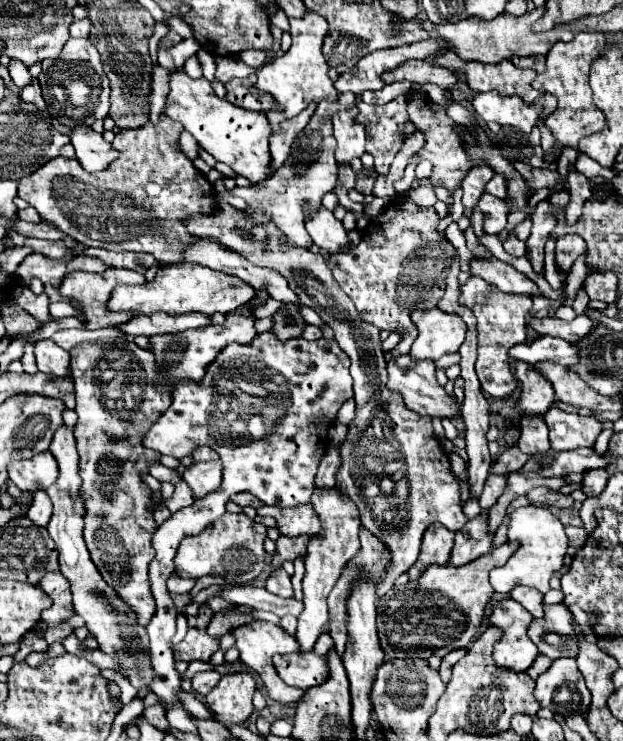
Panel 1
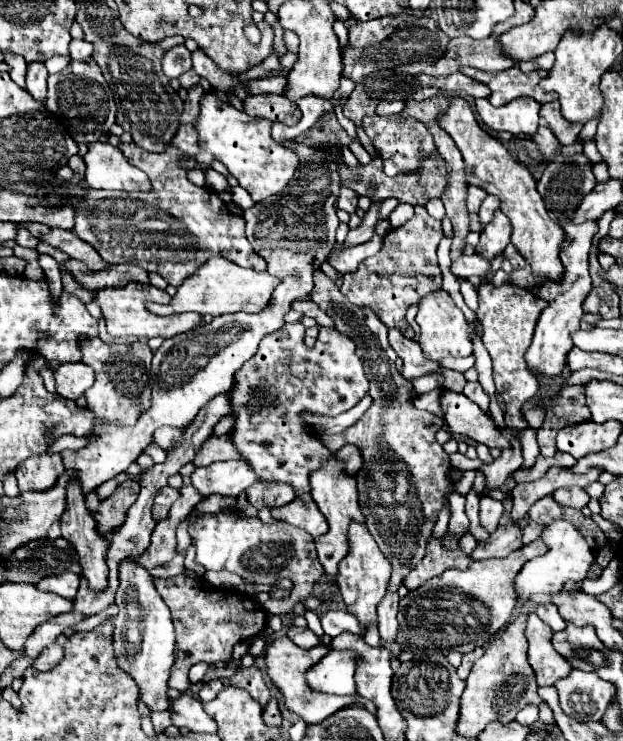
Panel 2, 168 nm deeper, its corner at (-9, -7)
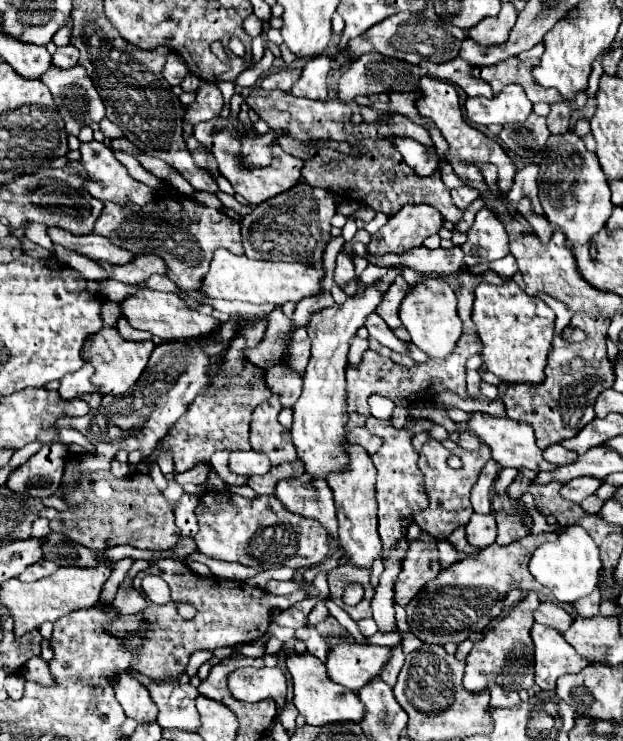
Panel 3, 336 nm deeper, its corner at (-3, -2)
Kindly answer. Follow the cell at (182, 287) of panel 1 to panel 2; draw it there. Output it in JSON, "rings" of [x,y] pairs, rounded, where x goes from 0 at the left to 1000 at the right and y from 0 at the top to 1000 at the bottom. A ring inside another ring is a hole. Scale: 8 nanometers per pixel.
{"rings":[[[339,347],[329,358],[323,358],[313,371],[297,377],[297,382],[284,390],[284,398],[274,404],[271,412],[252,412],[252,409],[236,409],[236,417],[252,425],[274,425],[274,422],[297,422],[297,420],[313,420],[323,425],[358,425],[358,422],[419,422],[432,414],[438,390],[448,385],[448,374],[432,371],[429,366],[403,366],[390,363],[361,347]]]}

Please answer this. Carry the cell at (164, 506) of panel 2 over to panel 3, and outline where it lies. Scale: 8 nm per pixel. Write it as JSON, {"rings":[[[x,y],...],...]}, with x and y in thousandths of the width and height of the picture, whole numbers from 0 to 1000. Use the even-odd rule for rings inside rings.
{"rings":[[[156,637],[156,645],[136,642],[136,648],[130,648],[130,659],[124,659],[117,669],[101,672],[108,675],[108,680],[114,680],[114,686],[108,691],[98,691],[98,718],[108,723],[124,723],[124,731],[140,740],[162,742],[185,734],[210,734],[226,742],[271,742],[287,729],[287,713],[278,704],[278,691],[265,669],[246,656],[246,645],[236,640],[185,648],[178,640]],[[162,653],[169,653],[169,659],[162,659]]]}

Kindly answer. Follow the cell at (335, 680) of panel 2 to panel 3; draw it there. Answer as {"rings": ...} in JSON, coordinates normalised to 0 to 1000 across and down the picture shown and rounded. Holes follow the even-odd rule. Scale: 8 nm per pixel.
{"rings":[[[551,864],[535,869],[525,885],[525,910],[538,923],[573,934],[599,912],[608,912],[618,891],[624,888],[621,872],[589,872]]]}

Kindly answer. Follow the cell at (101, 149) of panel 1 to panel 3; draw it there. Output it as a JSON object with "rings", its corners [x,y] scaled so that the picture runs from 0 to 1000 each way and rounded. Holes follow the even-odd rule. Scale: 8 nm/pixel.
{"rings":[[[146,189],[140,194],[130,194],[127,205],[130,205],[130,216],[127,219],[130,219],[130,224],[140,232],[140,248],[136,248],[136,254],[152,267],[159,267],[159,270],[178,270],[178,273],[188,273],[188,275],[201,275],[197,270],[207,267],[210,273],[217,273],[223,278],[233,278],[236,273],[246,270],[249,259],[239,251],[233,251],[233,248],[220,246],[217,240],[210,240],[207,232],[204,232],[204,227],[185,213],[181,202],[169,192]]]}

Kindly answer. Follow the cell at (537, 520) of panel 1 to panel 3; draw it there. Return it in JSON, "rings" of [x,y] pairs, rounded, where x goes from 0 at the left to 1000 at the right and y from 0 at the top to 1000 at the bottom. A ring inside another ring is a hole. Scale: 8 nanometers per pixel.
{"rings":[[[900,710],[891,731],[868,734],[849,758],[849,772],[862,785],[878,791],[897,812],[923,812],[952,799],[958,791],[958,772],[965,767],[961,740],[933,710]]]}

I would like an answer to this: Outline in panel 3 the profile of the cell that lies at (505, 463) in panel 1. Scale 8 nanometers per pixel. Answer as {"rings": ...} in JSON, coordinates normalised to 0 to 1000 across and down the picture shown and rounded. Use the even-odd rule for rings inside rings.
{"rings":[[[888,599],[881,607],[875,607],[875,610],[872,610],[872,618],[875,618],[878,623],[884,623],[884,626],[897,629],[897,626],[910,626],[910,623],[926,621],[926,613],[923,613],[923,610],[907,607],[900,599]]]}

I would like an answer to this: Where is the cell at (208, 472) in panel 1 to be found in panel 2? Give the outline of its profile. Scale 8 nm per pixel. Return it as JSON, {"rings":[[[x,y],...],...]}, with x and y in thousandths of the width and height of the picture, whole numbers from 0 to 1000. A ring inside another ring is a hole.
{"rings":[[[371,619],[371,622],[348,622],[332,630],[316,630],[313,638],[307,641],[307,649],[310,657],[329,671],[342,665],[377,671],[406,652],[413,652],[416,644],[403,638],[396,622]]]}

